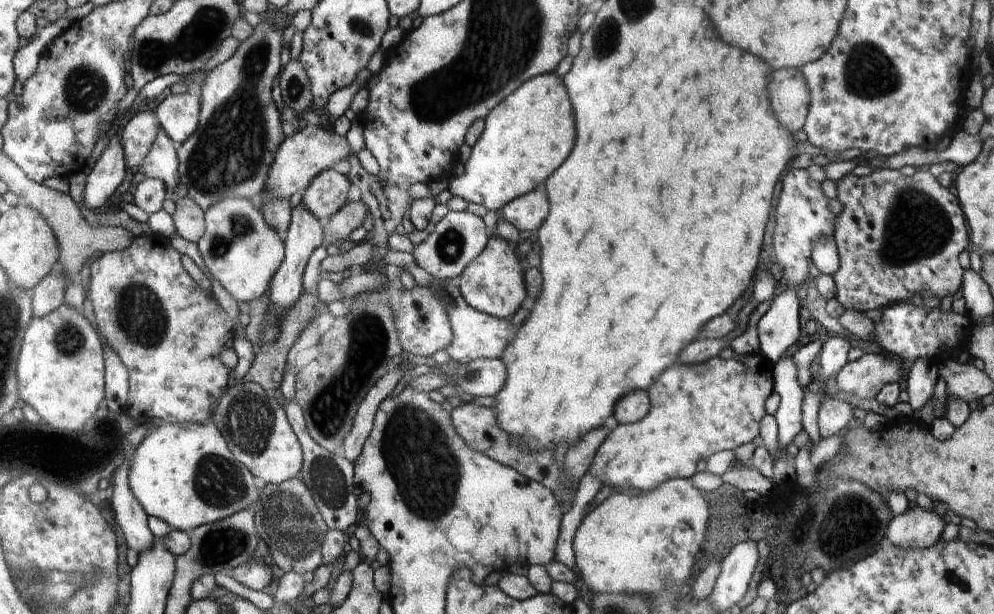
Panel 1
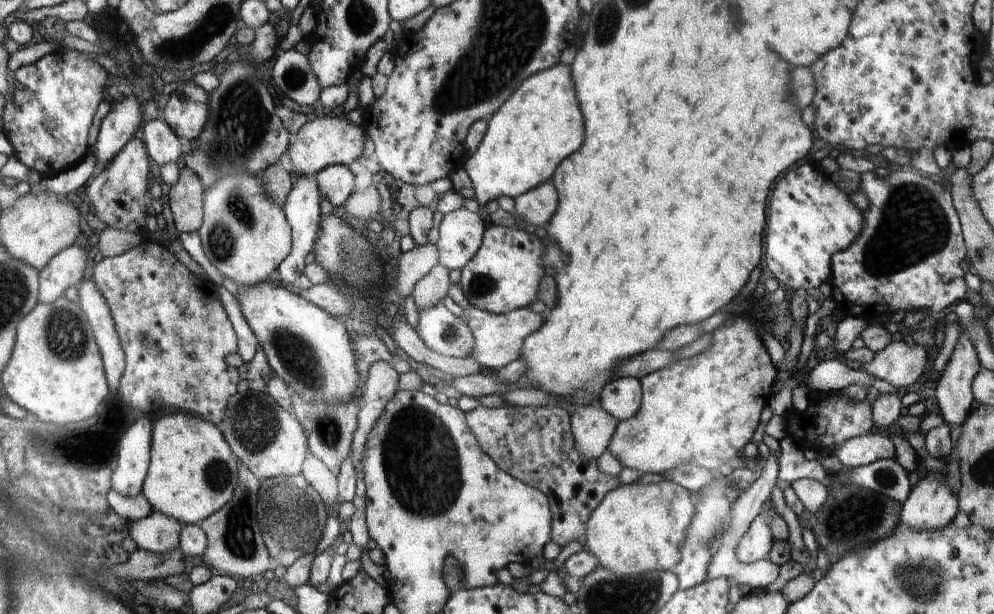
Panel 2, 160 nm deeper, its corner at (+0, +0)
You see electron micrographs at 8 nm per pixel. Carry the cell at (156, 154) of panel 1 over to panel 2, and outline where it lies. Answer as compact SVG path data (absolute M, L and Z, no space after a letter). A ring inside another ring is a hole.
M162 119L152 120L142 125L139 131L142 134L149 158L152 158L160 167L170 162L178 162L182 150L177 134Z

